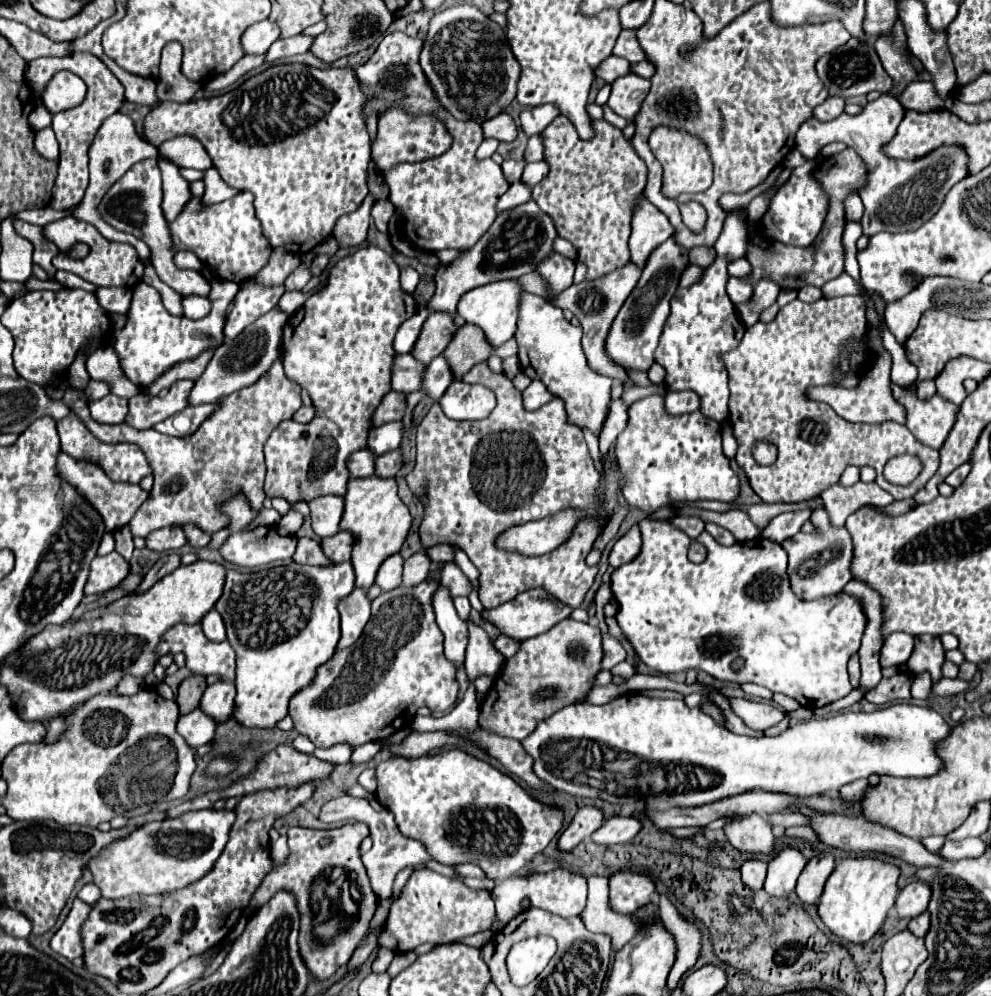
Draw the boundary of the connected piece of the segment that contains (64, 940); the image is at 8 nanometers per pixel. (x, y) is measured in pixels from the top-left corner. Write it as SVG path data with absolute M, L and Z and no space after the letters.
M75 898L73 908L67 916L67 920L63 922L63 926L55 932L55 936L51 938L51 948L65 956L67 960L75 960L79 956L83 956L83 942L81 942L81 926L85 924L87 916L91 912L91 906L85 904L83 900Z

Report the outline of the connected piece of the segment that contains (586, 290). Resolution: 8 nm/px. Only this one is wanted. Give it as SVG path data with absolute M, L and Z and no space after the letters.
M629 262L627 266L623 268L617 268L597 280L583 280L579 284L573 284L569 286L567 290L563 290L561 294L557 294L553 298L553 304L563 308L563 310L571 310L575 318L579 318L581 326L583 326L583 348L585 348L585 356L591 364L591 368L597 368L597 372L609 376L609 378L615 378L615 380L621 380L623 386L633 386L631 378L607 356L605 352L605 338L609 334L609 328L617 316L617 312L621 310L623 302L627 300L627 296L631 294L631 290L635 288L635 284L639 282L641 278L641 270Z

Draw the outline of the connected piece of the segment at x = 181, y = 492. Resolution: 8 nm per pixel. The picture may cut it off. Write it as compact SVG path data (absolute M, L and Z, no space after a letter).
M277 358L273 362L273 366L269 368L269 372L265 372L261 376L261 380L257 380L253 386L239 390L237 394L223 396L217 402L215 412L199 426L199 430L195 434L191 434L187 438L173 438L167 434L159 434L155 430L135 430L127 424L121 424L121 426L97 424L89 418L85 396L73 388L69 388L65 392L63 400L71 410L75 410L81 416L81 420L87 424L87 428L93 432L93 436L99 438L101 442L133 442L133 444L139 444L143 448L143 452L145 452L145 456L153 468L155 482L153 482L153 488L149 492L149 498L143 502L143 506L137 510L137 514L129 522L133 536L145 538L153 530L159 530L165 526L185 526L185 524L195 524L199 530L213 534L213 532L223 530L229 524L229 518L225 514L221 514L219 506L225 504L229 498L233 498L237 492L241 492L247 498L249 506L255 512L263 510L263 500L265 500L265 492L263 492L263 480L265 480L263 446L265 446L267 438L271 436L271 432L283 420L289 420L301 408L301 386L285 376L283 360Z

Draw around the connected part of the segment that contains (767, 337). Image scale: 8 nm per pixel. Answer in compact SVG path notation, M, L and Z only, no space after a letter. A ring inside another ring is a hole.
M845 296L845 298L821 298L813 304L795 299L791 304L783 306L777 318L769 324L757 322L749 328L741 340L741 344L727 352L725 366L729 372L729 412L733 416L733 432L739 444L737 462L741 470L747 474L751 488L763 502L801 502L807 498L819 496L825 488L839 482L843 470L847 466L871 466L877 472L877 484L891 492L895 498L913 498L938 470L939 451L920 444L907 432L905 426L897 422L885 424L851 424L841 420L827 404L811 402L805 398L805 390L809 386L835 386L837 374L837 358L841 346L849 338L861 338L867 332L867 318L865 318L865 298L861 296ZM755 442L769 442L777 448L777 460L771 466L761 466L755 462L751 448ZM897 454L917 455L923 464L921 474L913 484L895 486L883 478L883 466L889 458Z

